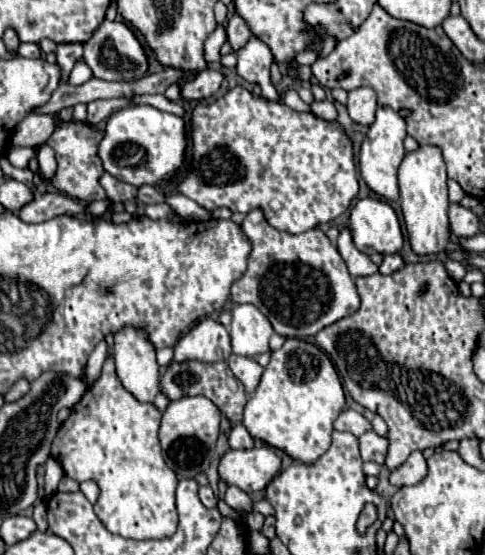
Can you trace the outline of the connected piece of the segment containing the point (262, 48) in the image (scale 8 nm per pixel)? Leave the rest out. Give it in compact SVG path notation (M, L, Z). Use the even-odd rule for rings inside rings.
M251 36L249 42L237 50L237 72L247 82L261 86L261 96L269 100L279 100L279 94L269 78L269 66L273 62L273 54L265 42L261 42L257 36Z

